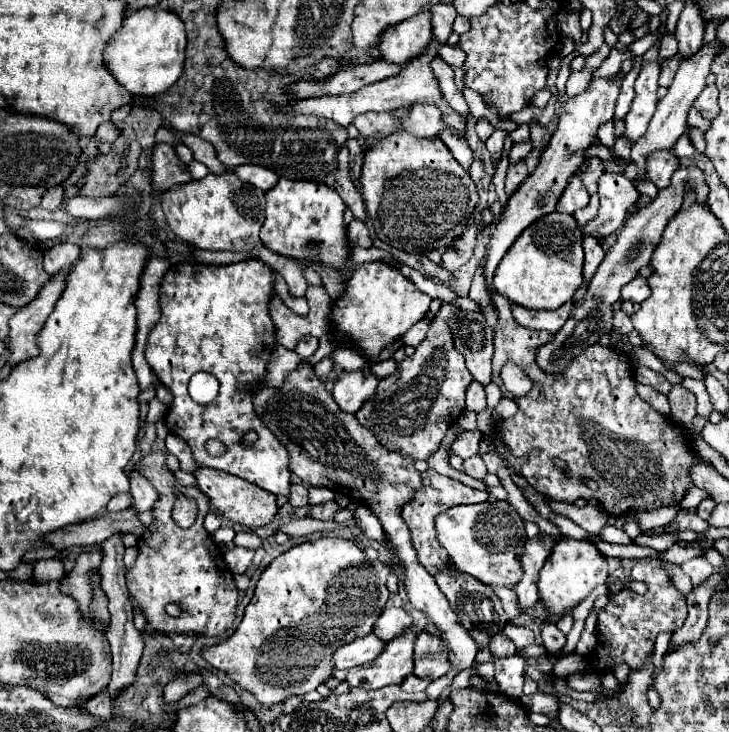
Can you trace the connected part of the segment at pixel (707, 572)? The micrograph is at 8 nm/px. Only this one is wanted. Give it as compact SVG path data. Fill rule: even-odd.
M693 558L681 564L681 570L689 574L693 586L699 586L699 582L707 582L707 578L713 574L713 566L707 562L707 558Z

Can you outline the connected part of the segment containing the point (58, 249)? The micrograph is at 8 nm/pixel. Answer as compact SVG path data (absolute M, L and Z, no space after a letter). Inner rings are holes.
M63 242L63 244L55 244L51 248L45 250L45 260L43 260L43 268L49 274L57 274L63 268L69 268L71 264L75 264L75 260L79 258L79 246L71 244L71 242Z

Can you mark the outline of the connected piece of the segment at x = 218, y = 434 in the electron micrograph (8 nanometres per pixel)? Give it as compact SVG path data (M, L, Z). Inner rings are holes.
M243 260L237 264L227 264L227 266L203 266L203 264L187 264L179 262L173 270L167 270L161 282L161 318L159 324L153 326L149 332L147 344L145 344L145 358L155 376L163 386L167 386L173 394L175 400L167 412L167 428L181 436L197 462L197 466L207 466L215 470L223 470L227 474L239 476L271 494L283 494L289 496L289 486L291 486L291 472L289 472L289 454L287 450L279 444L279 440L263 426L259 416L253 410L253 390L257 382L263 378L271 350L275 346L275 328L269 318L269 298L273 296L273 270L267 266L263 260ZM197 372L209 372L219 380L219 394L217 394L217 406L205 406L197 404L189 392L187 384L189 378ZM255 430L259 434L257 442L253 446L243 444L243 436L247 432ZM209 438L217 438L225 444L225 454L223 456L211 456L205 450L205 442Z

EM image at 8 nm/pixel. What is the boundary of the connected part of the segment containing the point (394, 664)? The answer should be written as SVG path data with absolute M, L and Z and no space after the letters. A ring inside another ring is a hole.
M411 630L391 640L379 658L347 672L349 686L377 690L391 684L403 684L403 680L413 674L413 642L415 632Z

